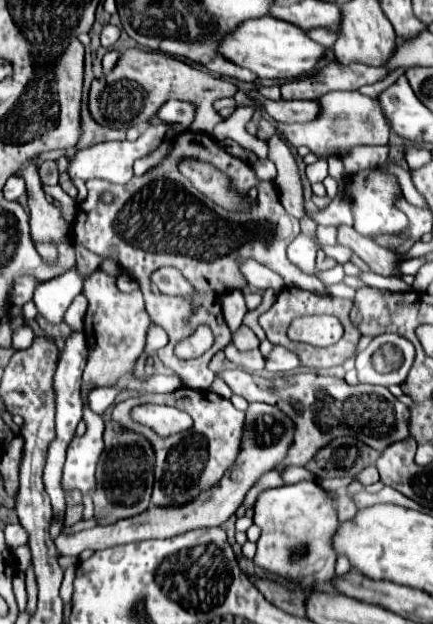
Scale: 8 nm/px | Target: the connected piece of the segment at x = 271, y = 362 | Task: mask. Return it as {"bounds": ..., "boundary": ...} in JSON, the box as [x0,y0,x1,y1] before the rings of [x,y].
{"bounds":[266,345,300,373],"boundary":[[[274,345],[266,357],[266,371],[270,373],[292,373],[300,369],[300,359],[286,347]]]}

